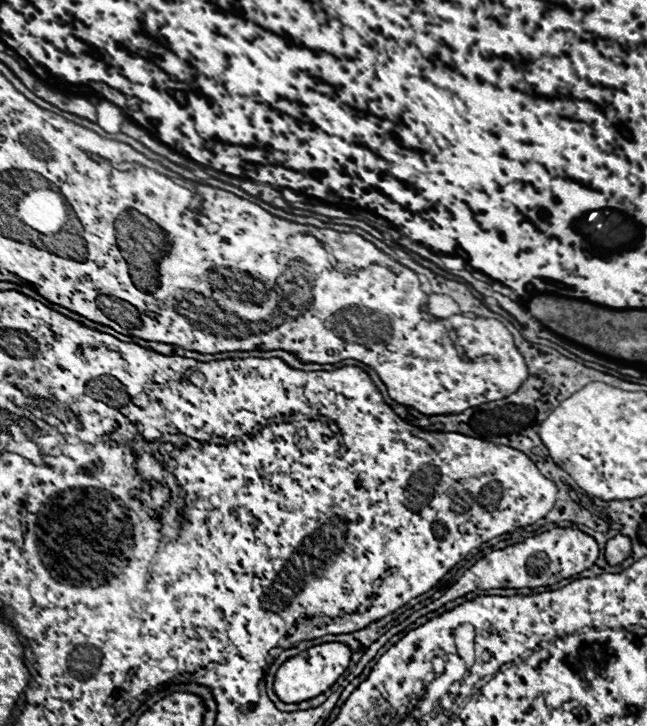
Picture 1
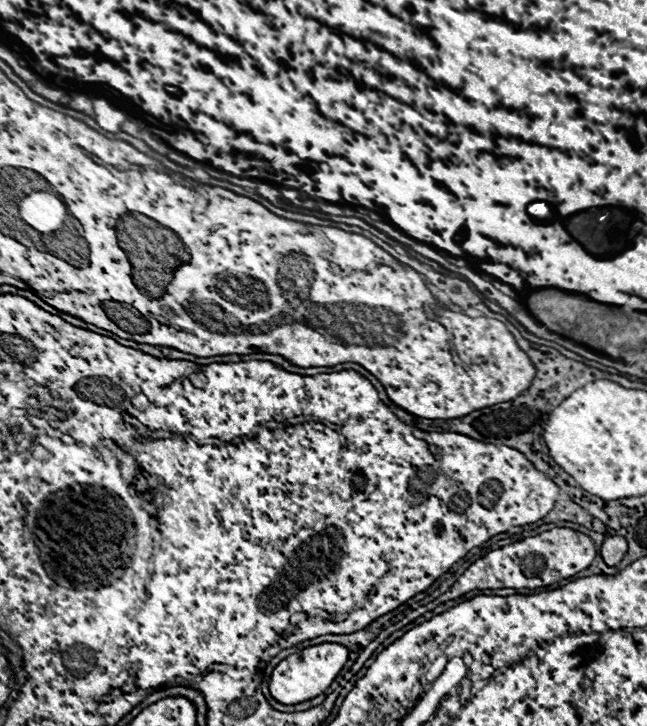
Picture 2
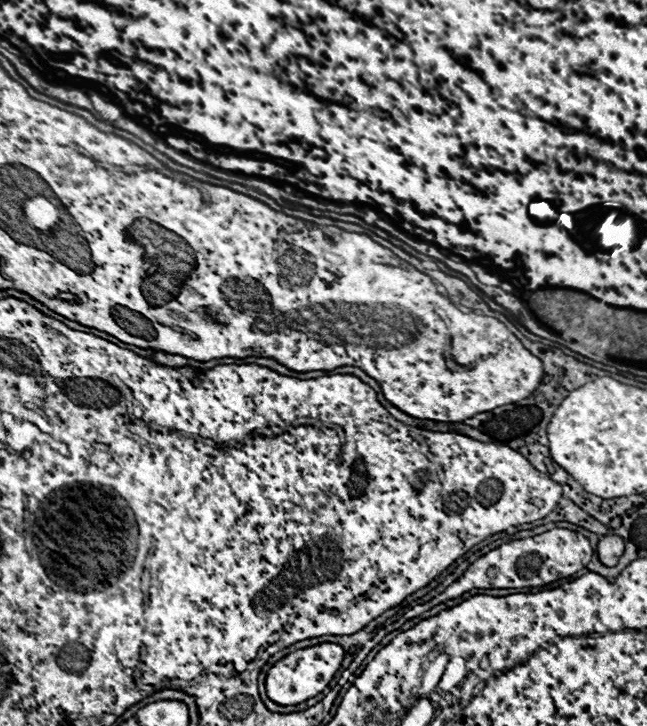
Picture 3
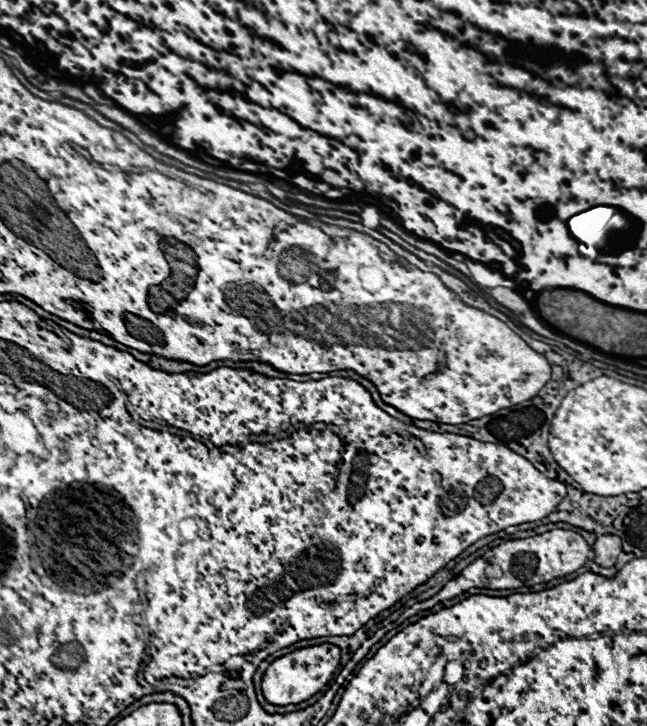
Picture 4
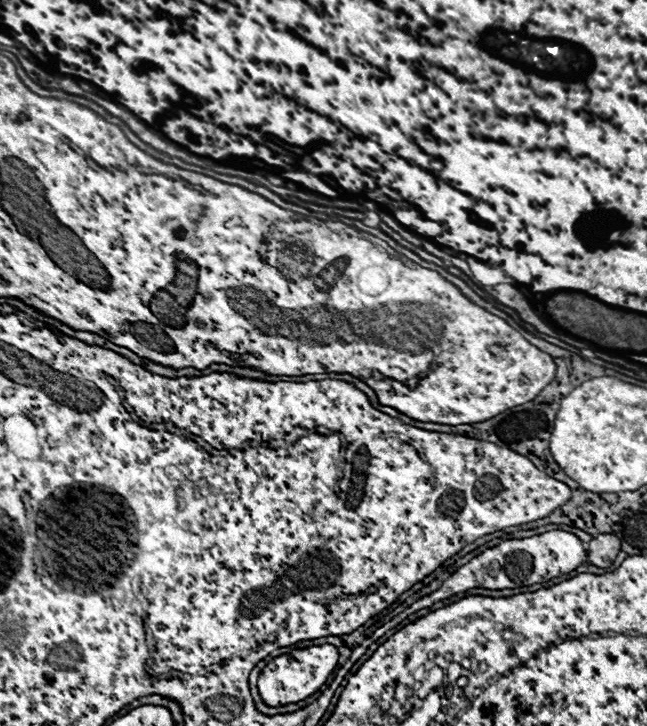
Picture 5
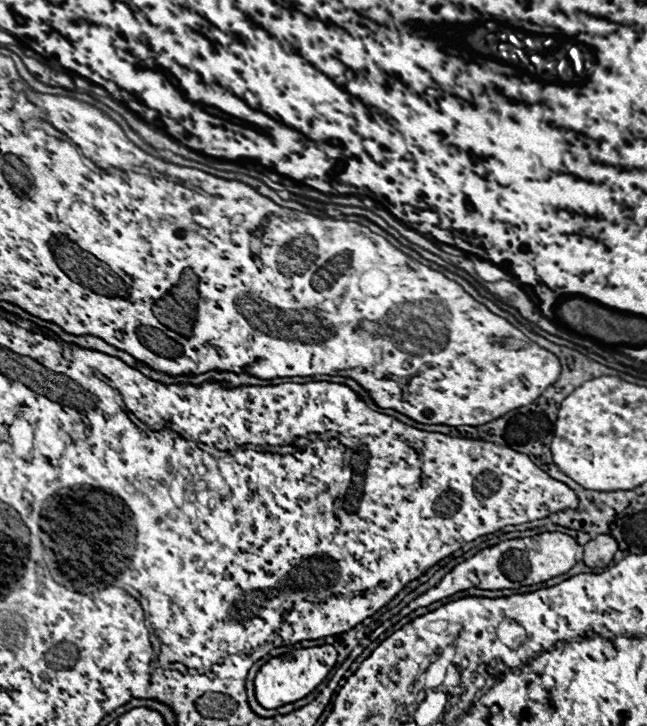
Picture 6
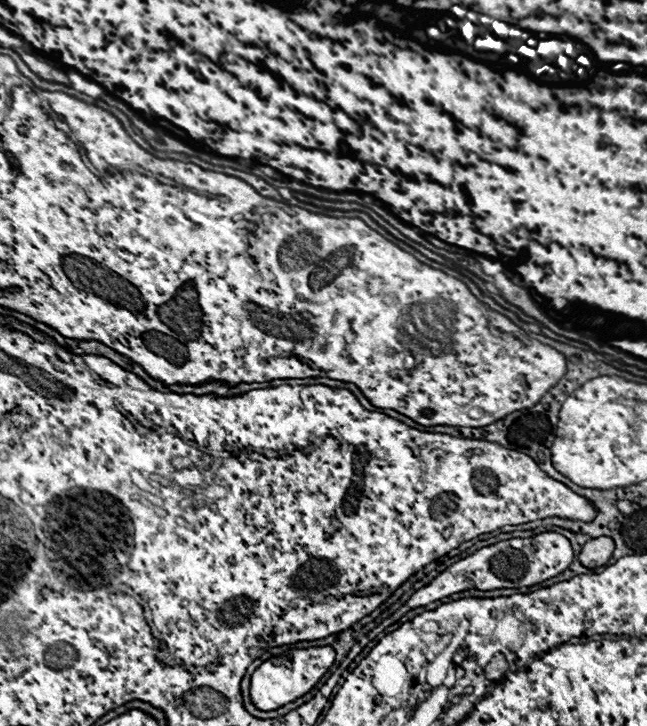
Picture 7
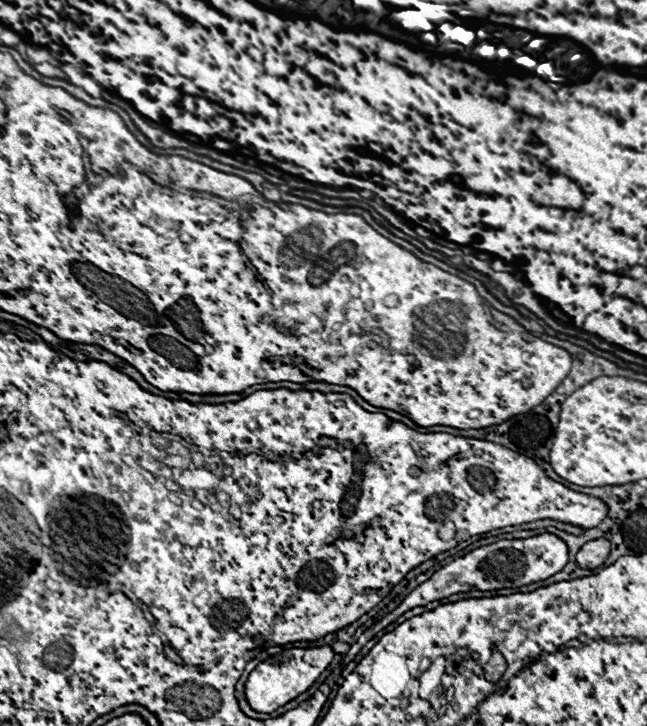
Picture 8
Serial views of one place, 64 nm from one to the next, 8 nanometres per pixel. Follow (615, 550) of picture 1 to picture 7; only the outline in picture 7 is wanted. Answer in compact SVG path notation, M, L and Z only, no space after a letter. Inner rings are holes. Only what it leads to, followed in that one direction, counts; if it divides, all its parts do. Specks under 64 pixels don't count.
M598 536L598 538L592 538L590 542L586 542L578 554L578 560L582 562L582 566L586 568L598 568L598 566L604 566L610 558L612 558L612 552L614 552L614 540L608 538L608 536Z

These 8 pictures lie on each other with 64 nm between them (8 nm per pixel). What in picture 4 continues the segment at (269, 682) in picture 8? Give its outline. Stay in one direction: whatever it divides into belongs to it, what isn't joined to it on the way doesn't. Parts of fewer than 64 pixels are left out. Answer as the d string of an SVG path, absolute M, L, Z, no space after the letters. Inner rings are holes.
M320 644L320 646L310 646L310 648L300 648L296 652L290 652L278 660L274 660L268 670L264 672L262 678L262 694L270 704L276 706L288 706L288 704L300 704L314 694L318 694L332 674L336 672L340 664L340 648L334 644Z

